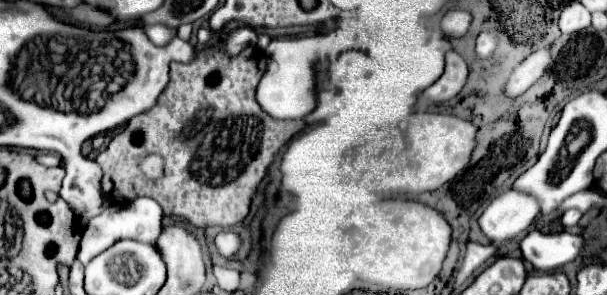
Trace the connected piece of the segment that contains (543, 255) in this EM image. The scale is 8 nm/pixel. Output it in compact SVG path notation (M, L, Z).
M530 231L522 239L520 249L522 249L522 257L530 261L534 269L552 271L574 261L584 249L584 245L586 245L584 235L572 235L566 231L558 235L542 235Z

